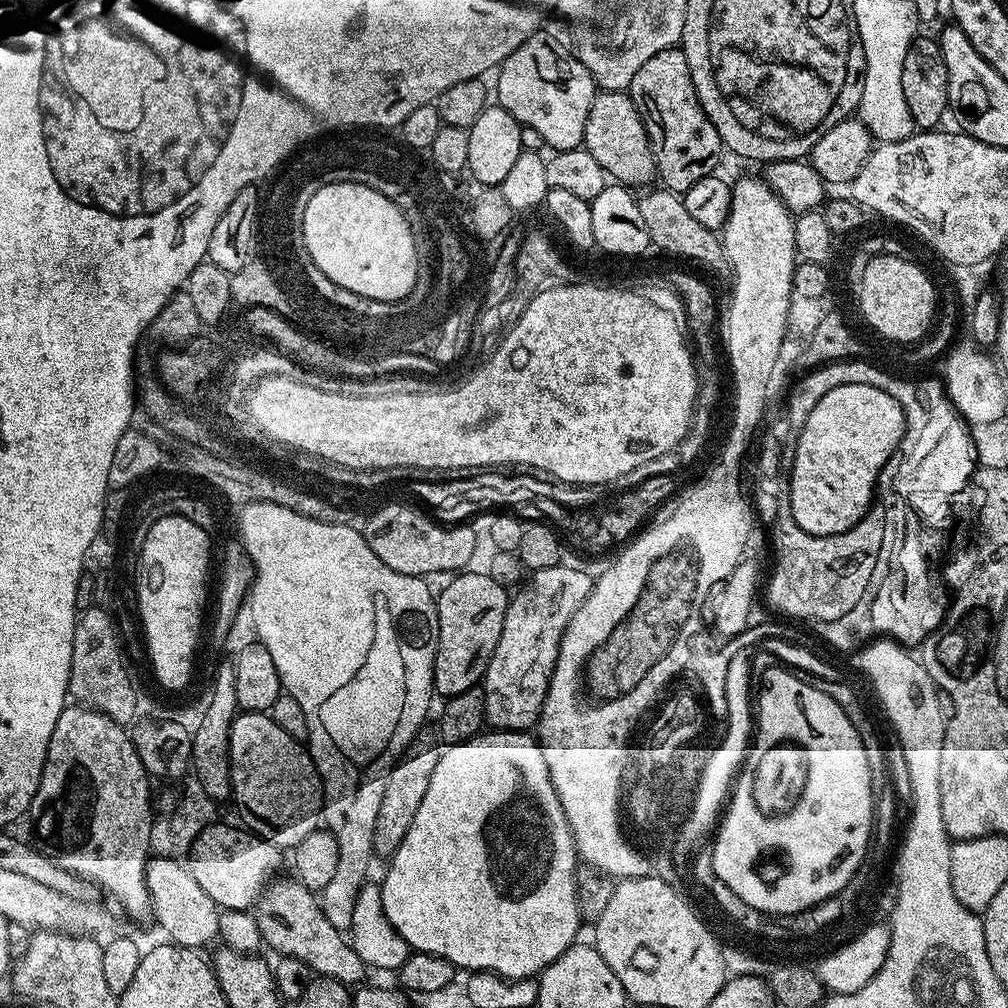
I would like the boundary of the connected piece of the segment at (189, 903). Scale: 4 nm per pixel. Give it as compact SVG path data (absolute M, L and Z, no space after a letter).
M157 855L149 857L144 881L151 896L153 919L173 943L198 950L219 937L221 909L183 861Z

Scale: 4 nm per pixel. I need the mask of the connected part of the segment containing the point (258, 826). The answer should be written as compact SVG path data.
M240 712L236 716L229 736L229 758L232 763L231 799L236 800L245 829L281 850L291 850L321 823L322 781L312 754L301 741L292 738L278 722L271 720L267 712Z

